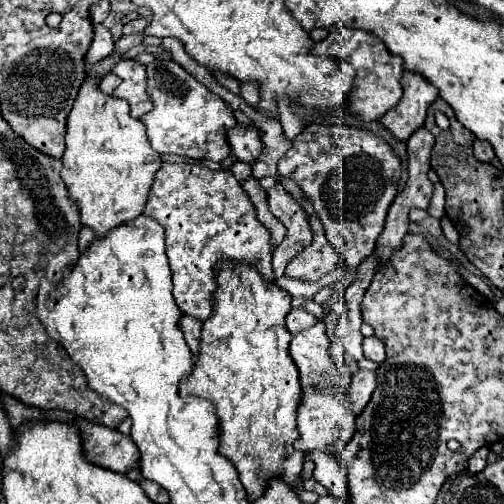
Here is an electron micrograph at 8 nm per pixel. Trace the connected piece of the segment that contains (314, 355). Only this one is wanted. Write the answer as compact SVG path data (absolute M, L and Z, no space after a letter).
M318 322L316 326L296 334L290 342L290 354L300 370L300 386L302 396L298 404L298 432L300 438L296 440L296 450L304 456L310 456L312 450L322 450L334 458L338 458L336 448L350 442L356 426L354 416L350 410L348 400L348 386L350 386L350 372L344 366L338 366L330 356L330 338L326 334L326 326Z

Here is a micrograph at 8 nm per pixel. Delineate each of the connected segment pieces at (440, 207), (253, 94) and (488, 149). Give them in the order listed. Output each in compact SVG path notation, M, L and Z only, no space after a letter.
M440 182L434 186L434 196L432 196L428 214L434 216L434 218L442 218L444 216L444 186Z
M244 82L240 84L240 96L248 102L248 104L256 104L260 100L260 86L254 82Z
M474 140L474 156L480 162L492 162L494 160L494 150L488 142L482 140Z

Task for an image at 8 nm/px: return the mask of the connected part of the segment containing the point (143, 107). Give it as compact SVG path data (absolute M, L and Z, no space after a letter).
M126 58L114 68L114 74L122 78L122 84L112 92L112 96L126 100L134 118L142 118L154 108L152 100L146 94L146 68L142 64Z

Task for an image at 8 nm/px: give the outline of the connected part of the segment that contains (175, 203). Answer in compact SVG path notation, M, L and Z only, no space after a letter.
M164 162L156 180L152 184L152 192L144 210L146 216L158 220L166 230L166 254L172 268L174 280L174 300L184 314L198 318L200 322L212 314L212 296L216 290L216 270L214 266L220 260L236 260L254 264L266 280L272 280L272 244L270 232L258 222L256 208L252 206L248 194L242 190L240 182L234 178L230 170L210 170L202 164L176 164Z

